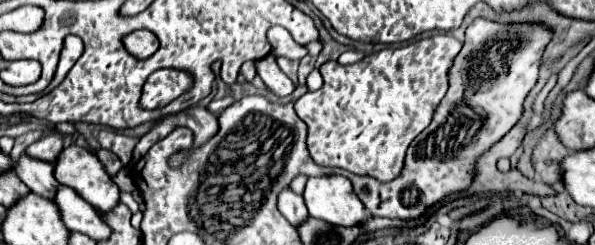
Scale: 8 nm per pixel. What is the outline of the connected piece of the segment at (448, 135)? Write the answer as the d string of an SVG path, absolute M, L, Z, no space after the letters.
M476 18L466 30L466 42L456 56L450 74L450 88L438 104L430 126L414 138L408 148L404 172L392 182L376 182L368 176L356 176L356 194L370 216L416 220L442 198L468 190L476 176L476 162L496 142L500 142L522 116L522 102L538 80L538 62L544 46L550 42L550 32L542 26L506 26L484 18Z

